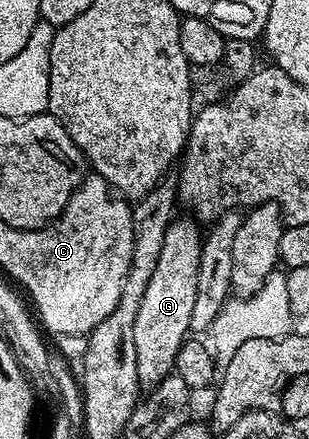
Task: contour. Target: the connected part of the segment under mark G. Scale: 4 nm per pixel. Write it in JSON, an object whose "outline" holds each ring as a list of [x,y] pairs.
{"outline":[[[186,218],[172,219],[169,229],[165,229],[165,241],[161,244],[157,266],[153,268],[153,277],[149,277],[145,297],[141,297],[137,318],[133,321],[137,377],[139,386],[143,389],[155,387],[165,381],[165,377],[172,375],[177,353],[191,331],[193,304],[197,298],[197,265],[201,265],[203,235],[199,231],[200,224],[194,218]]]}

